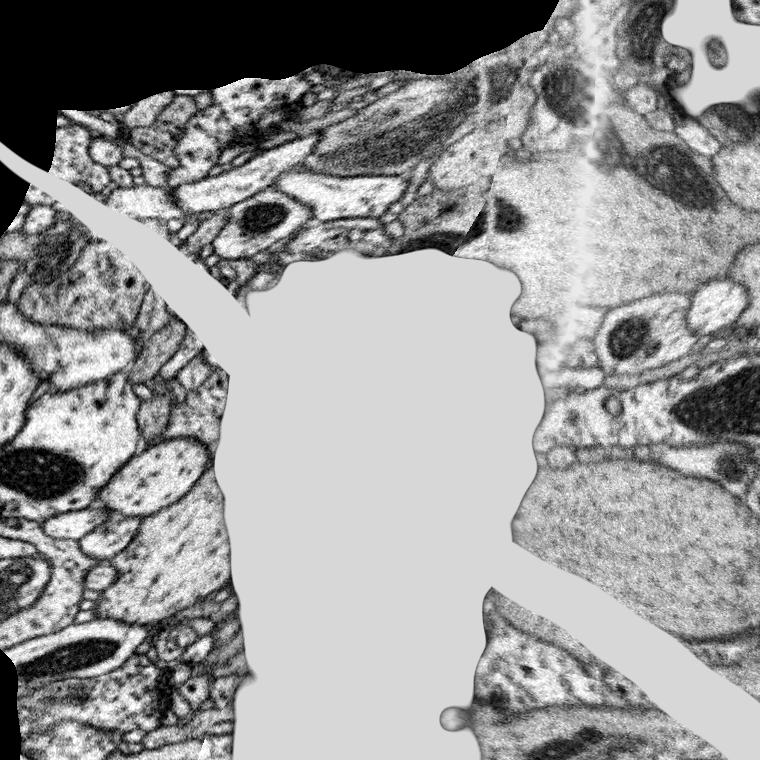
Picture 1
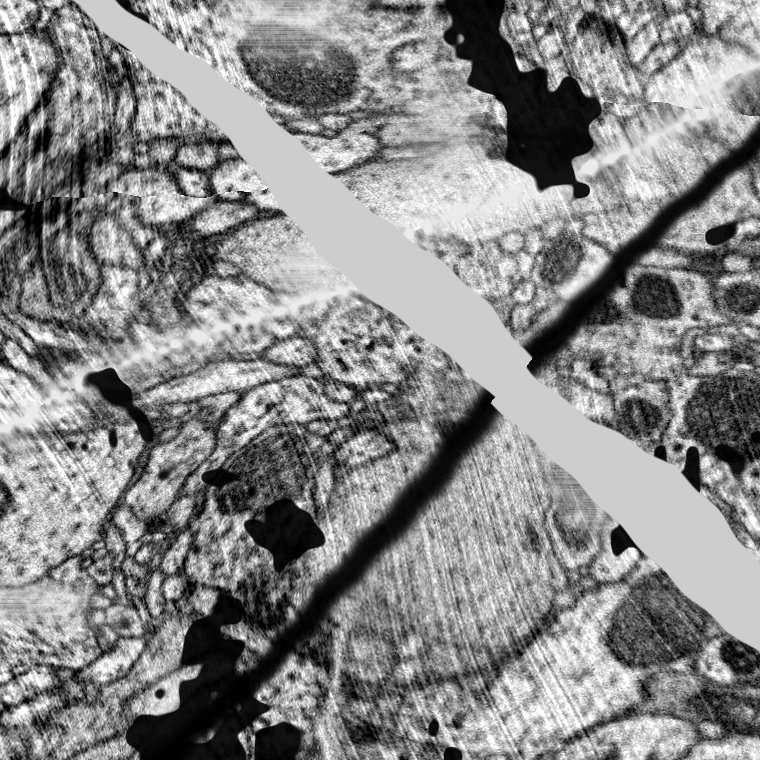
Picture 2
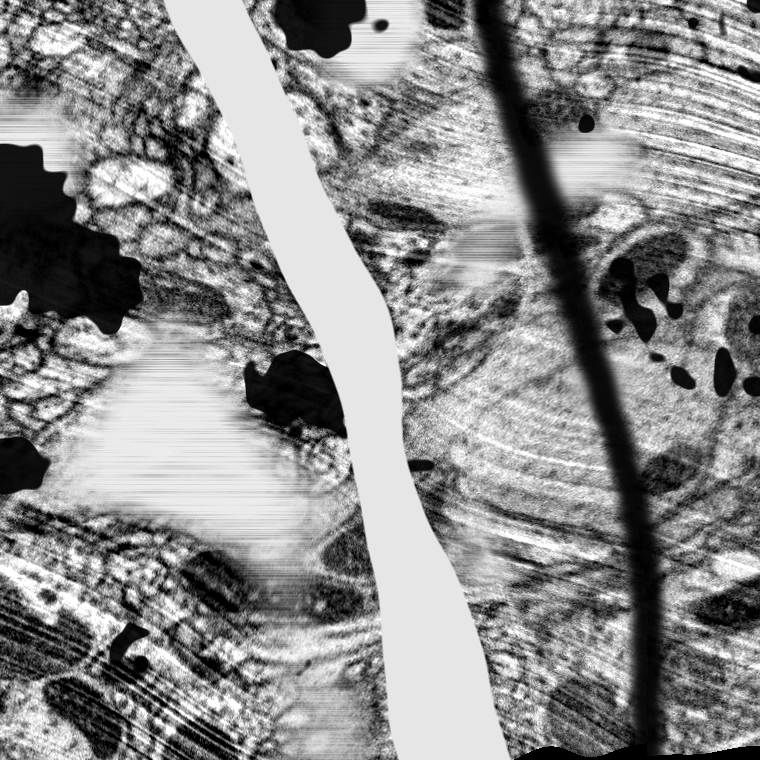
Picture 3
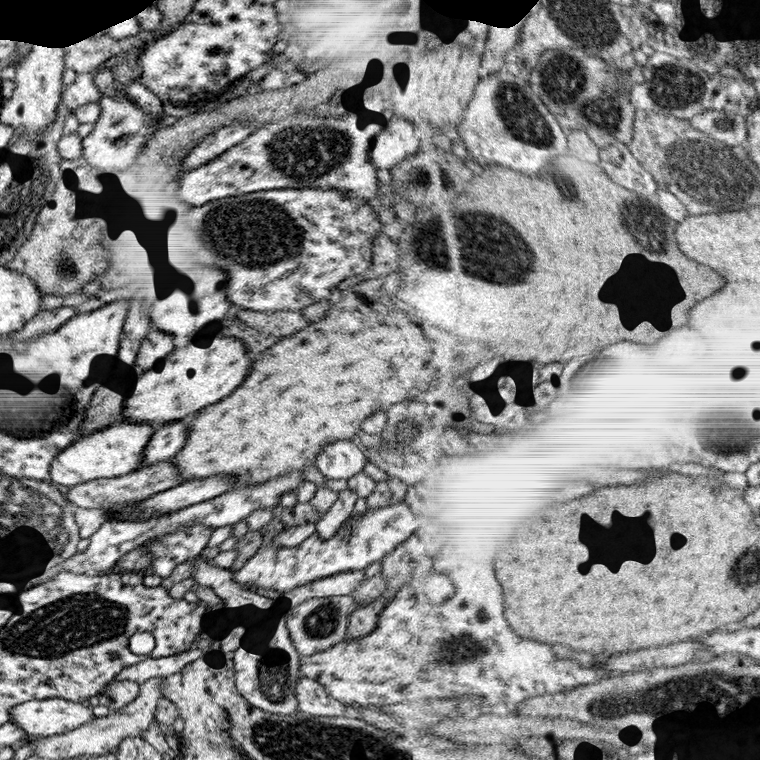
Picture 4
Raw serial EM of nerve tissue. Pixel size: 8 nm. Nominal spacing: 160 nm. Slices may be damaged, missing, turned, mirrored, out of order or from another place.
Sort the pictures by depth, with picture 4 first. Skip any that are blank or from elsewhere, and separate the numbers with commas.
4, 1, 3, 2

